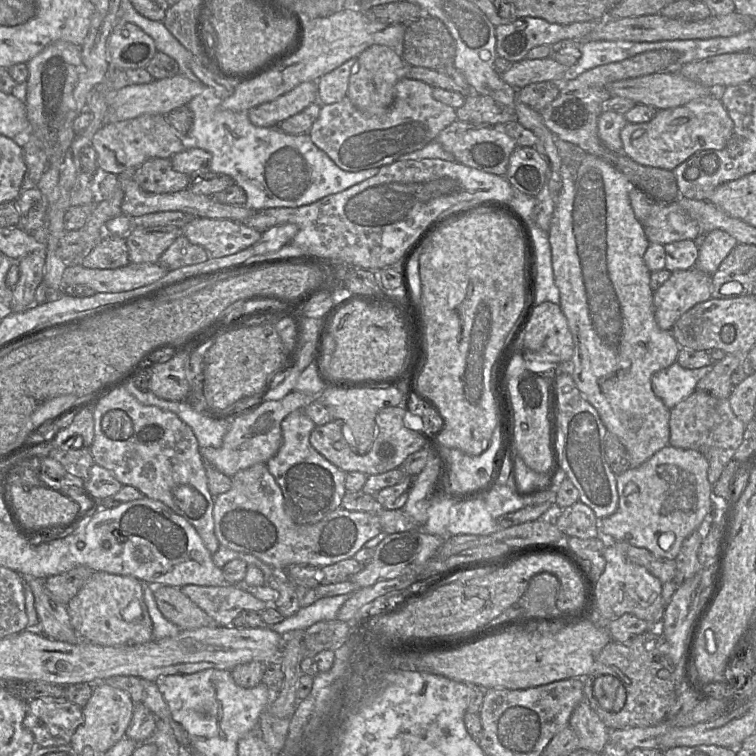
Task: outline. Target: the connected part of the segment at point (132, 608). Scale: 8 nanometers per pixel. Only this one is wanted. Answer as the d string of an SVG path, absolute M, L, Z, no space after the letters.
M95 571L67 603L71 623L81 639L101 646L138 645L153 639L153 624L141 582L132 576Z

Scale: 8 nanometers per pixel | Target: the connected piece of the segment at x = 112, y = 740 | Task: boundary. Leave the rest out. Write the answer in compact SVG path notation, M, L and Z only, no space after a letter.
M104 682L94 684L92 696L83 707L83 722L72 736L70 742L72 748L76 752L82 753L83 749L89 746L96 754L106 753L126 735L126 730L132 719L133 705L134 701L127 692Z

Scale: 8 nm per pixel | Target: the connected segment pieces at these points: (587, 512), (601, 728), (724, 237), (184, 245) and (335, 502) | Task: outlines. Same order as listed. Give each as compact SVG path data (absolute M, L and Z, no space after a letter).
M581 501L562 510L555 510L550 515L565 537L573 536L580 539L600 537L594 512Z
M582 701L575 708L569 726L578 737L580 749L601 753L609 741L611 730L604 725L587 701Z
M716 229L709 232L699 247L699 255L694 267L712 276L737 244L738 241L723 230Z
M181 234L161 255L159 264L167 271L173 271L183 266L205 262L209 258L210 253L205 248L191 243Z
M304 408L291 412L281 422L283 443L274 457L266 463L269 472L280 486L288 516L298 525L314 524L326 514L341 506L345 495L346 472L342 471L318 453L310 443L310 435L316 427L315 423L307 416Z

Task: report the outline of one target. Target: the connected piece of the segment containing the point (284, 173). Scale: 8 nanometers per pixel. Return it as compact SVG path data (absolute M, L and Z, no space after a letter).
M211 87L204 88L203 92L197 96L195 96L189 103L188 107L193 113L193 125L190 130L191 141L194 145L199 148L202 148L212 155L212 163L210 166L210 170L218 173L223 173L231 176L235 183L241 186L247 194L247 201L245 206L248 208L252 208L255 210L261 210L266 208L275 208L275 207L300 207L304 205L312 204L328 195L336 194L342 192L351 186L358 184L370 177L375 176L379 172L379 168L369 168L361 171L350 172L341 169L335 162L320 148L318 148L312 141L309 134L303 133L299 135L291 135L281 131L278 126L271 127L261 127L255 126L250 121L247 112L233 112L230 110L225 110L221 106L222 99L217 97L214 89Z

